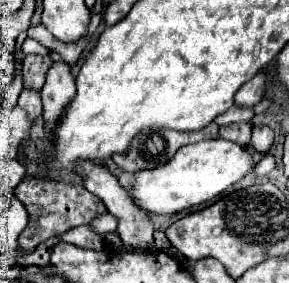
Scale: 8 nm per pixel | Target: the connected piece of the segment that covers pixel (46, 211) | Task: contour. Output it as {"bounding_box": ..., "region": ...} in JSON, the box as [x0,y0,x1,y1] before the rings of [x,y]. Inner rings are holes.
{"bounding_box":[16,177,108,253],"region":[[[34,177],[32,181],[20,181],[16,187],[16,197],[22,201],[22,205],[26,207],[30,215],[30,223],[20,233],[20,239],[18,239],[24,253],[32,253],[38,243],[50,237],[58,237],[64,231],[74,229],[78,225],[88,225],[96,215],[102,215],[108,211],[102,199],[92,195],[84,185],[52,181],[52,179],[42,179],[42,177]]]}

